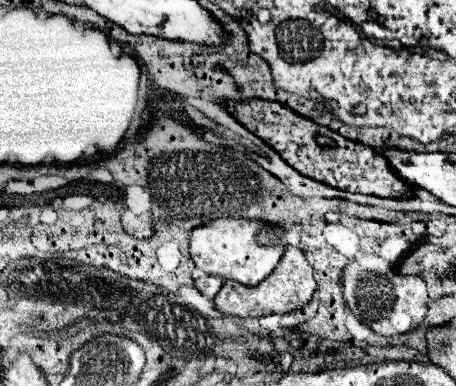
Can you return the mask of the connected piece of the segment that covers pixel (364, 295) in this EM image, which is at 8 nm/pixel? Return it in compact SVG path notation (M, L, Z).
M377 254L357 258L343 272L343 298L349 310L381 336L413 332L427 316L427 286L419 276L401 276Z

